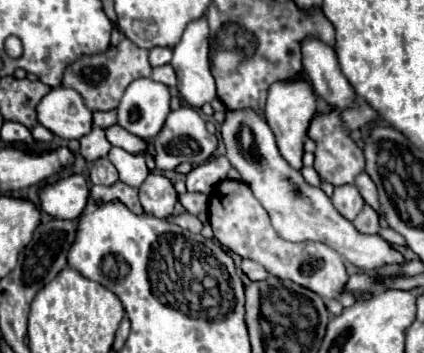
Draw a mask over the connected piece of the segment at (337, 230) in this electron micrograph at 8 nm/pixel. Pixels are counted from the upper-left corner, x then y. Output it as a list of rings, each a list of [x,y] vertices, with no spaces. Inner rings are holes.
[[[256,109],[226,111],[226,119],[220,127],[220,133],[222,133],[222,141],[226,143],[226,157],[230,159],[232,167],[238,169],[240,179],[250,185],[256,199],[268,211],[272,225],[282,239],[322,241],[330,245],[332,249],[336,249],[352,265],[360,269],[368,269],[368,271],[374,271],[386,263],[402,263],[404,257],[398,251],[394,251],[390,243],[386,243],[380,235],[358,233],[354,225],[336,211],[336,207],[332,205],[332,201],[326,197],[326,193],[320,187],[310,187],[302,179],[300,171],[292,169],[284,161],[264,113],[258,113]],[[240,133],[252,135],[252,149],[242,147]]]

